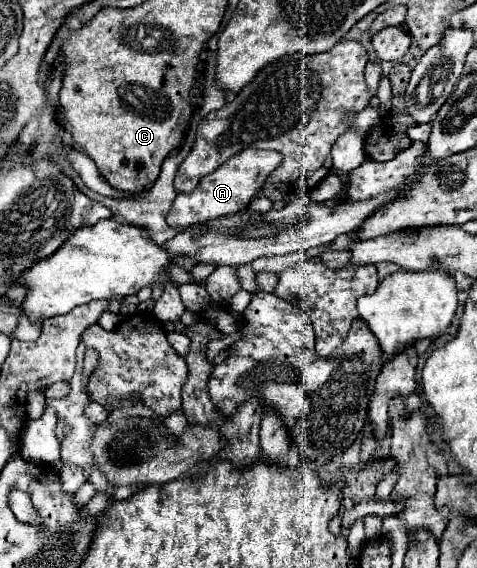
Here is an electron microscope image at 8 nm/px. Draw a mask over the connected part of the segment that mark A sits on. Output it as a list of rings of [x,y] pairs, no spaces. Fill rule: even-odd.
[[[246,148],[246,150],[238,152],[238,154],[234,154],[222,166],[218,166],[212,174],[204,176],[200,180],[200,184],[196,186],[196,190],[192,190],[190,194],[184,194],[184,192],[176,194],[176,198],[172,202],[172,208],[170,208],[170,214],[168,214],[168,226],[182,232],[182,230],[186,230],[188,226],[194,226],[194,224],[204,224],[204,222],[214,220],[214,218],[238,214],[238,210],[248,208],[250,202],[260,192],[263,192],[272,202],[286,200],[288,194],[264,186],[266,178],[274,172],[276,166],[280,166],[280,162],[282,162],[282,154],[276,152],[276,150]]]

